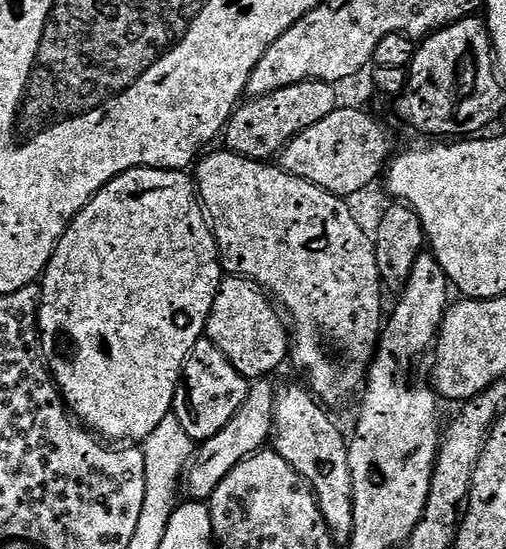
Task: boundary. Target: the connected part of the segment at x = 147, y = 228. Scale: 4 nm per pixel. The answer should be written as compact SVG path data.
M139 166L133 170L128 170L125 174L118 175L114 180L110 180L100 191L90 199L80 210L79 216L69 224L68 230L60 237L60 243L56 246L56 251L52 254L52 259L48 262L48 267L44 270L40 287L40 311L36 313L36 324L38 327L38 350L42 355L43 365L47 366L52 375L52 381L60 389L60 395L64 398L64 404L68 407L73 418L79 420L87 426L93 434L104 440L111 440L116 444L140 444L144 439L154 432L154 428L166 418L168 414L173 413L172 405L176 399L176 389L180 383L180 374L184 371L184 362L190 356L194 344L198 344L200 338L205 337L208 329L208 317L214 308L214 300L220 291L222 281L222 267L220 264L220 252L216 249L216 238L212 235L212 227L206 217L206 211L200 201L199 193L191 173L183 170L159 170L153 166Z

